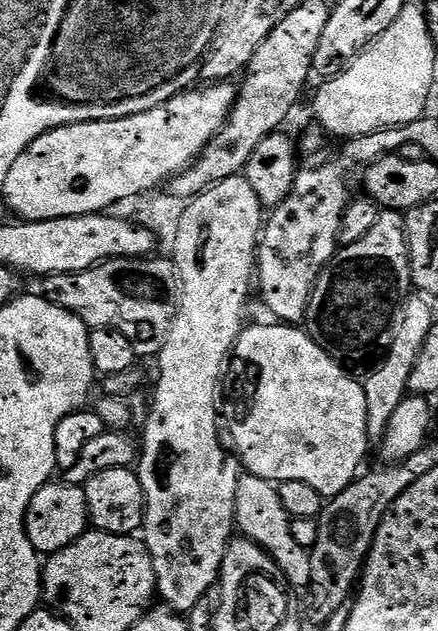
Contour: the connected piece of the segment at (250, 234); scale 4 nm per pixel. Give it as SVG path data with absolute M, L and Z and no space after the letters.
M246 175L230 176L188 203L173 253L175 271L179 274L179 305L165 346L157 357L159 381L155 384L151 413L143 424L137 471L145 494L141 539L153 562L157 596L172 612L180 614L190 614L197 602L205 600L206 592L218 585L227 545L237 528L234 498L241 465L219 441L221 416L217 404L215 408L215 395L218 392L220 395L225 365L245 327L243 311L247 308L247 295L253 292L257 241L264 223L265 209Z

